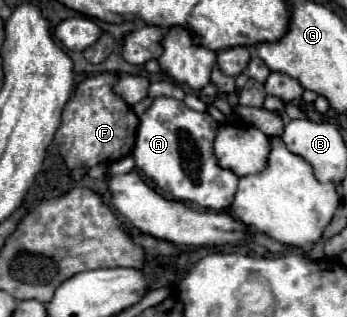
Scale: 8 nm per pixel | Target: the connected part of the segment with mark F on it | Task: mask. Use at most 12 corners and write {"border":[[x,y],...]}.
{"border":[[87,77],[63,109],[55,143],[73,181],[127,157],[139,119]]}

